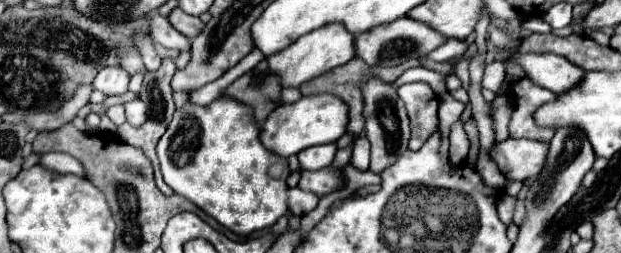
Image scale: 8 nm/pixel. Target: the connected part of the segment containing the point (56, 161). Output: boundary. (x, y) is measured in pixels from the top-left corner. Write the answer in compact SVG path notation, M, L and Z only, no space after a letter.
M44 153L44 155L40 155L38 165L46 167L50 171L56 171L56 173L72 173L78 177L84 175L82 165L72 155L66 155L66 153Z

